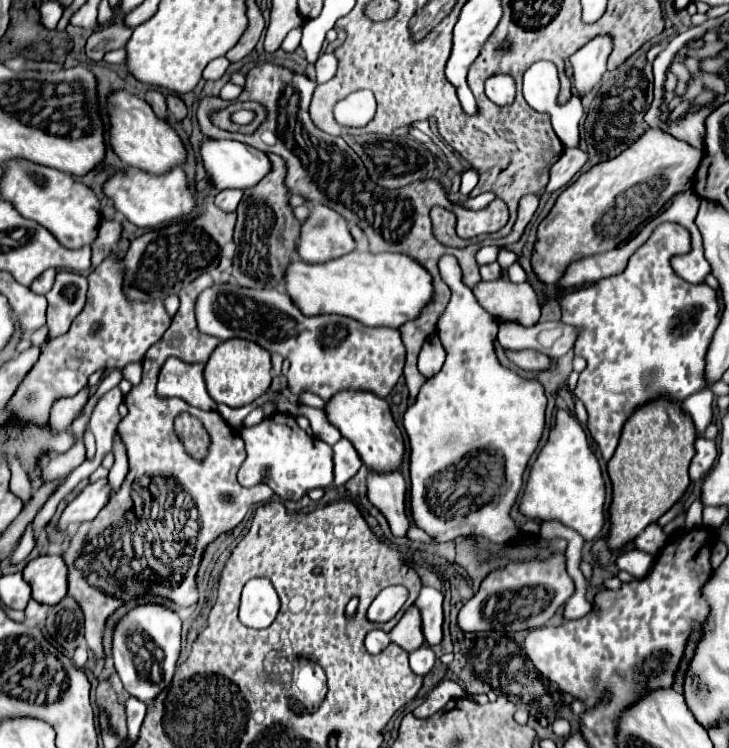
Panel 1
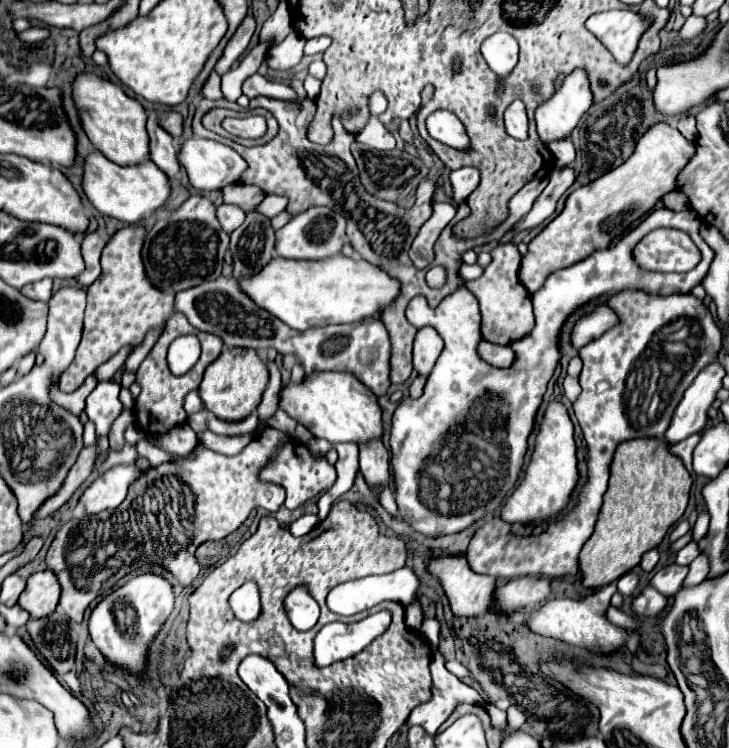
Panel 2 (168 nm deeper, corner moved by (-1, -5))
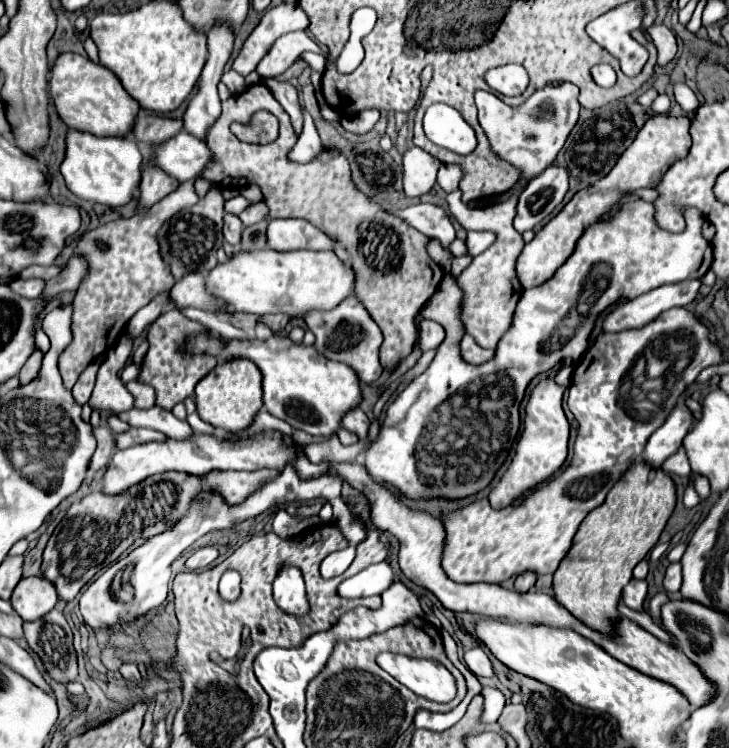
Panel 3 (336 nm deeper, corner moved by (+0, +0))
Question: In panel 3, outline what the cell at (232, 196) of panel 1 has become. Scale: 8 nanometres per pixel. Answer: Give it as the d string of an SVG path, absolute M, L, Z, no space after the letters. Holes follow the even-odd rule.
M226 214L224 216L224 238L232 246L240 246L240 234L242 234L242 222L240 222L240 218L234 216L234 214Z

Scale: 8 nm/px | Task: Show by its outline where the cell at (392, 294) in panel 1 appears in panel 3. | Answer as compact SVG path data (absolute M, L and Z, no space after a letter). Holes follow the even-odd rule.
M238 250L230 260L218 264L208 274L206 290L214 298L232 306L236 312L252 312L256 316L284 312L292 318L302 318L308 310L330 310L354 294L354 272L346 268L332 250Z

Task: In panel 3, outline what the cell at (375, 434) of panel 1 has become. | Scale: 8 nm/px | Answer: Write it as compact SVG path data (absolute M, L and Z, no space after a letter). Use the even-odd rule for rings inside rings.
M196 332L182 342L180 350L194 356L208 354L218 362L230 362L236 358L252 360L264 376L266 410L288 422L294 430L304 430L314 436L334 434L340 428L340 418L362 400L358 378L350 366L322 356L314 346L294 344L290 338L280 334L272 334L268 340L226 340L212 332Z

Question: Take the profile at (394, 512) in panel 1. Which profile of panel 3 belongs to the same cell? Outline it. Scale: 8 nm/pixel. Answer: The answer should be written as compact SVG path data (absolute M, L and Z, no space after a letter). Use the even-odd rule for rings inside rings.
M352 408L346 416L342 416L340 426L346 430L352 430L358 434L358 438L364 438L368 434L370 428L370 420L368 416L362 412L362 408Z

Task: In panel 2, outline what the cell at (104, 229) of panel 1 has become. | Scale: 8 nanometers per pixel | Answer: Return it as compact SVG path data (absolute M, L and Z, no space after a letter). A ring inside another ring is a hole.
M99 231L85 235L83 245L81 245L81 253L83 253L83 259L85 259L85 271L77 277L77 281L83 287L89 287L99 277L99 273L101 273L99 257L101 257L101 251L103 251L105 245L107 245L107 239Z

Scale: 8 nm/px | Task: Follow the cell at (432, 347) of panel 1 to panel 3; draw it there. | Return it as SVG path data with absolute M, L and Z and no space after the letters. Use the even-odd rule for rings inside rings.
M422 320L420 330L420 350L426 352L430 348L436 348L444 342L444 328L434 320Z

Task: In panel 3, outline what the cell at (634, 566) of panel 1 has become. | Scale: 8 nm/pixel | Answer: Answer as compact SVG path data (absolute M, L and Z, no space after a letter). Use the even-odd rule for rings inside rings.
M630 580L622 592L622 600L628 608L642 612L646 600L646 582L644 580Z

